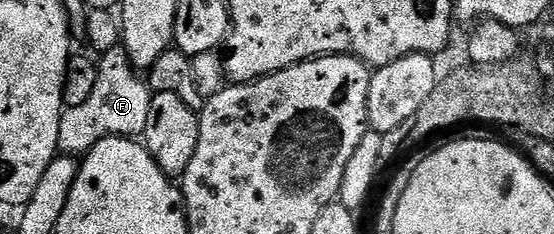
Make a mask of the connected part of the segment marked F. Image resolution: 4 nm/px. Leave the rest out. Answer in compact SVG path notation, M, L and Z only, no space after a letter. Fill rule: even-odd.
M118 46L104 53L97 64L98 77L95 80L94 90L90 97L81 105L70 107L63 116L63 135L59 145L60 151L65 154L87 154L99 142L109 136L127 136L141 138L149 131L149 118L153 114L153 97L148 83L143 79L142 73L134 68L124 47Z

